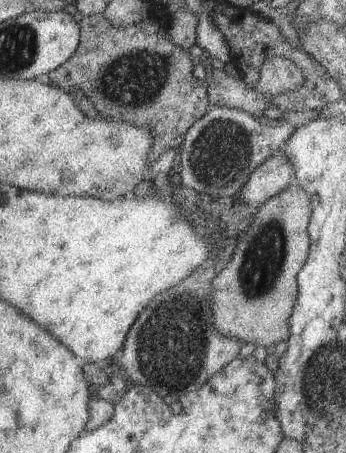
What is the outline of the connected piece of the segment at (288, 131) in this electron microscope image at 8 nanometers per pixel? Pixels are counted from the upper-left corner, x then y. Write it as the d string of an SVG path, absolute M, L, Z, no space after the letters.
M211 106L204 117L186 132L178 149L177 173L174 178L198 193L214 198L241 193L250 174L268 158L280 153L287 139L295 132L290 124L272 127L263 125L252 114L228 106Z

